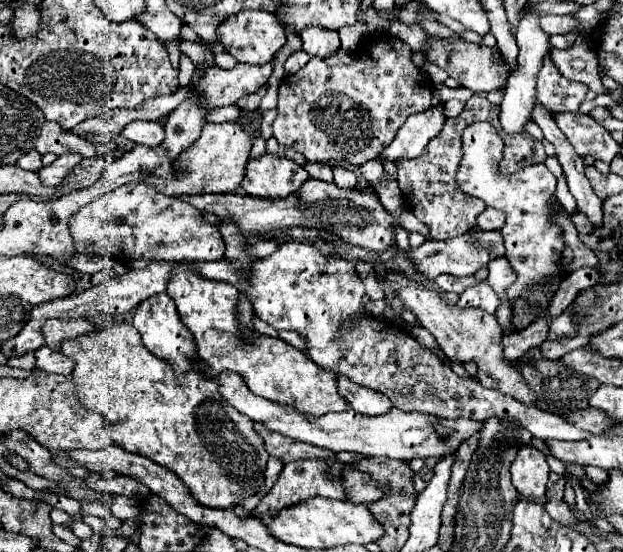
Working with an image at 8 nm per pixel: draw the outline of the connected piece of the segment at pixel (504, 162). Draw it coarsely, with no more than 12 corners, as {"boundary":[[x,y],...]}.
{"boundary":[[503,133],[501,175],[545,161],[543,145],[529,133]]}

